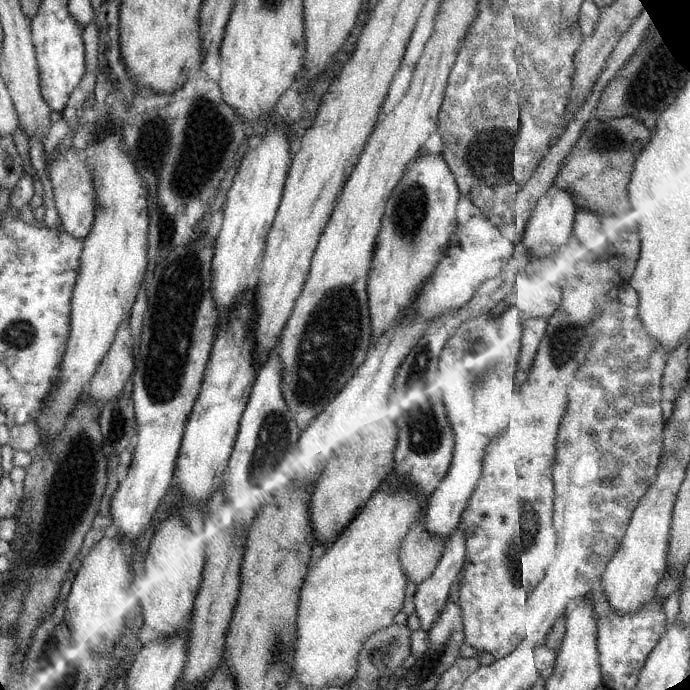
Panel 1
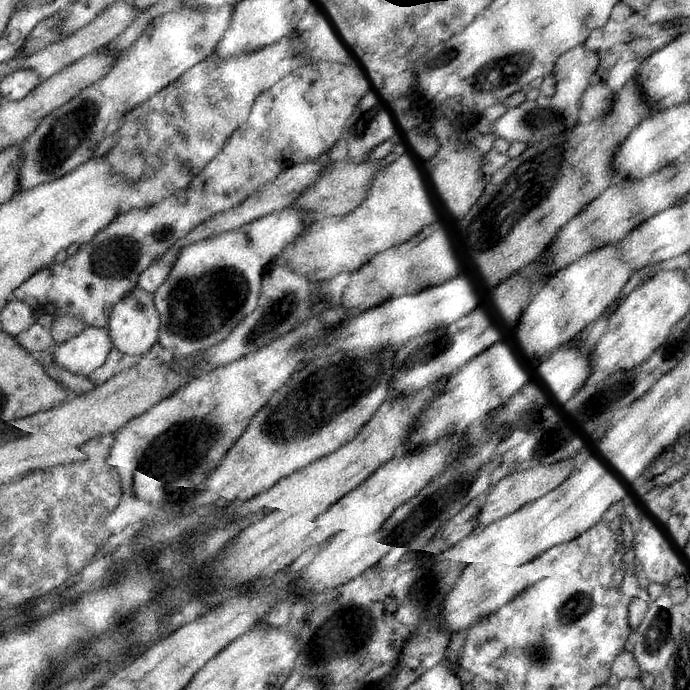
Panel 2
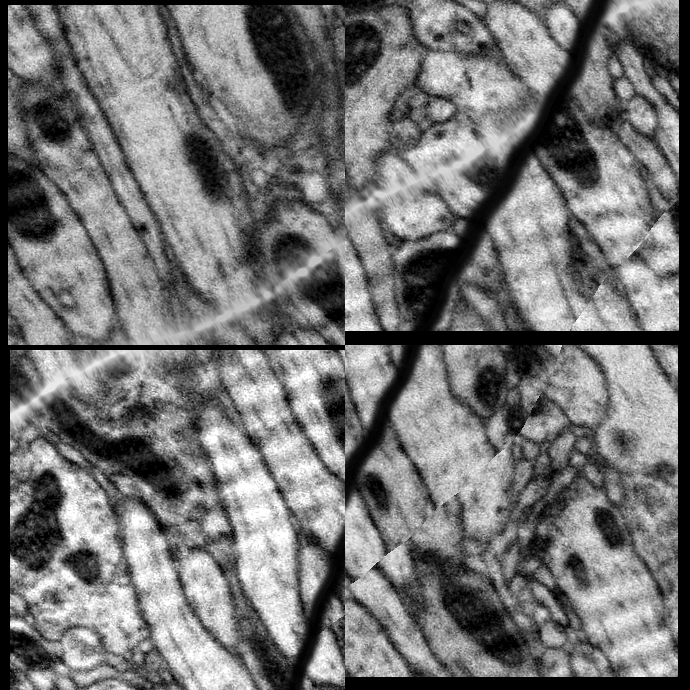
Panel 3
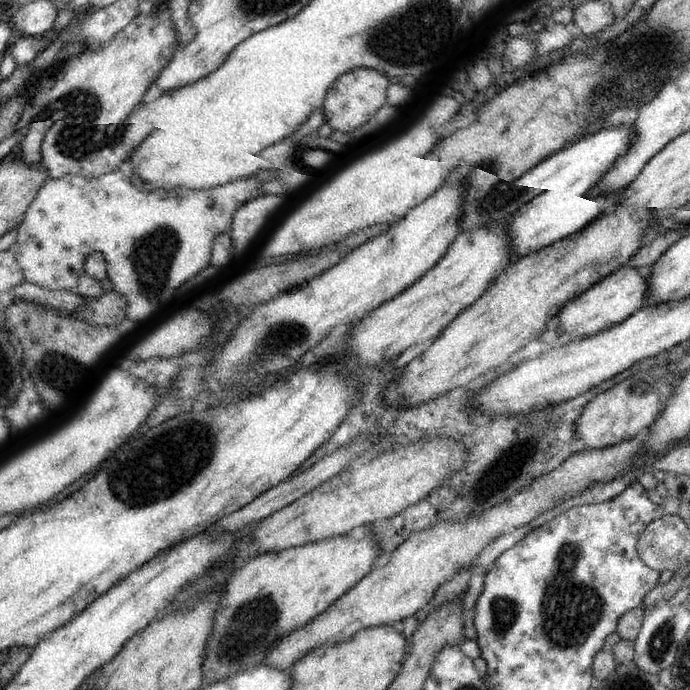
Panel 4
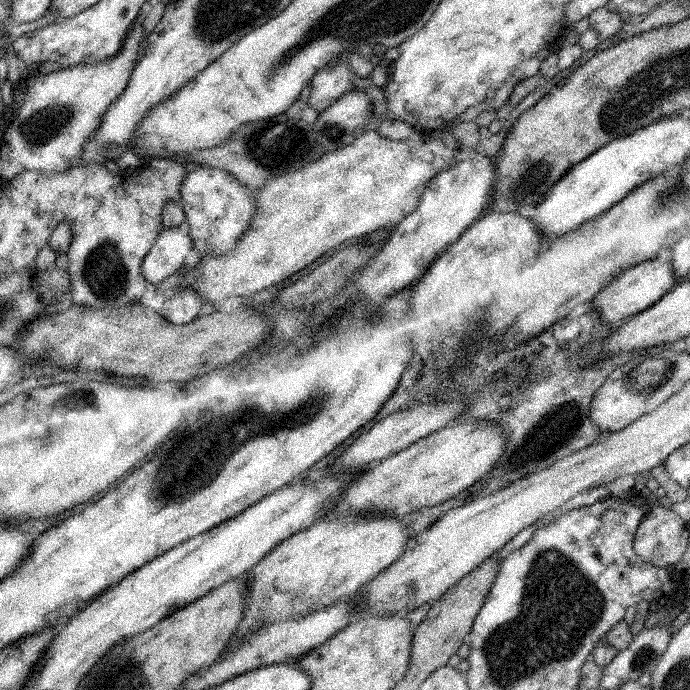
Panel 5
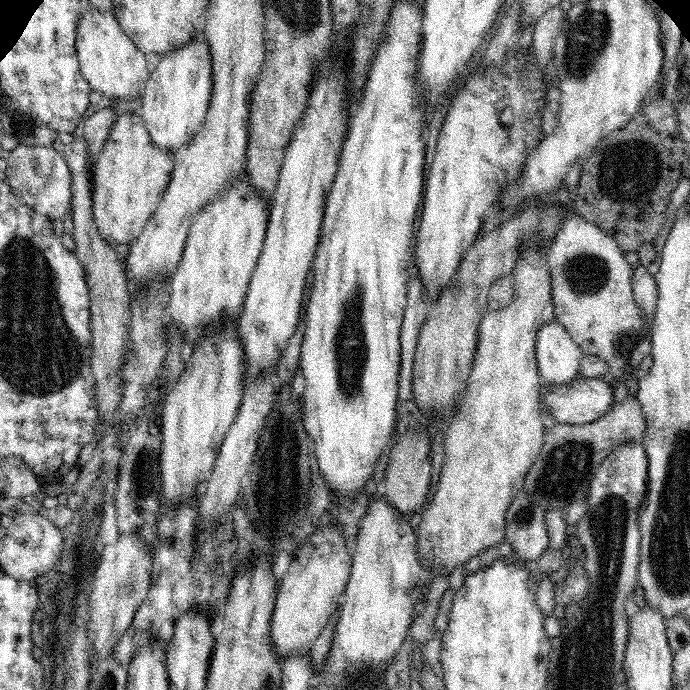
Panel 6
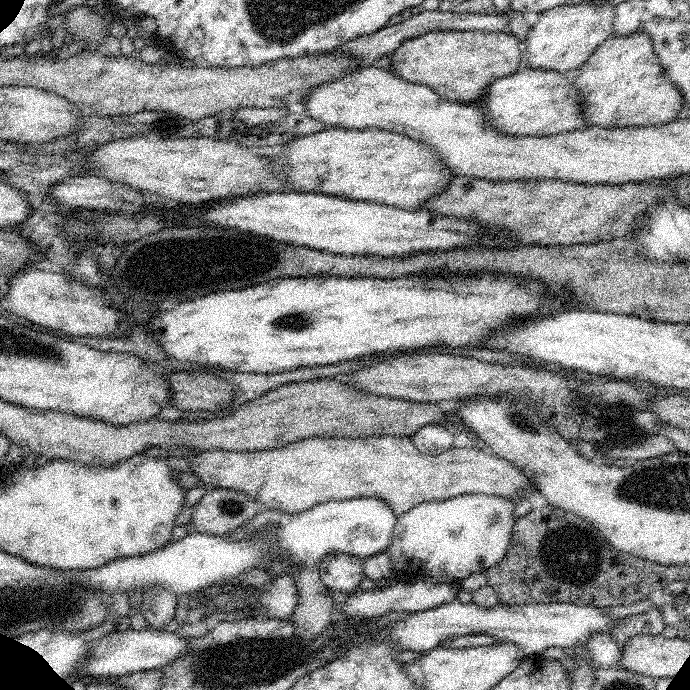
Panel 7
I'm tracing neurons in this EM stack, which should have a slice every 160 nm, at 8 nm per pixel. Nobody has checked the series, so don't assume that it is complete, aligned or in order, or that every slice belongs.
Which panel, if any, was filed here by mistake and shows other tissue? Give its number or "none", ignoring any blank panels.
none

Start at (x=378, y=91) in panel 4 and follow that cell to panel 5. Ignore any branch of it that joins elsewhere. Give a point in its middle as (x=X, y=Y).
(x=329, y=85)

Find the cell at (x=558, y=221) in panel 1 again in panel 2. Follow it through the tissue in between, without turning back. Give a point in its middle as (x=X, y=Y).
(x=86, y=353)

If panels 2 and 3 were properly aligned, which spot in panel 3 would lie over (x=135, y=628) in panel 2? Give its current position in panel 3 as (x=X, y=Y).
(x=126, y=154)

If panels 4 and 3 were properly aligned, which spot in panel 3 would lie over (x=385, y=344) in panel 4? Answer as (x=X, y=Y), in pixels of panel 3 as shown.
(x=330, y=415)

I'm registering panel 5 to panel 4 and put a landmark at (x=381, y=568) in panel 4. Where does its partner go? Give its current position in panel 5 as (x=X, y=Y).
(x=377, y=572)

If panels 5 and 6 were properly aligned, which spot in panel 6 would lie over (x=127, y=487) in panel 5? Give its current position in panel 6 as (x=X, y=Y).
(x=420, y=130)

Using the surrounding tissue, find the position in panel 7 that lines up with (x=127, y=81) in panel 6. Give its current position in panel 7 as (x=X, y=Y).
(x=562, y=41)

